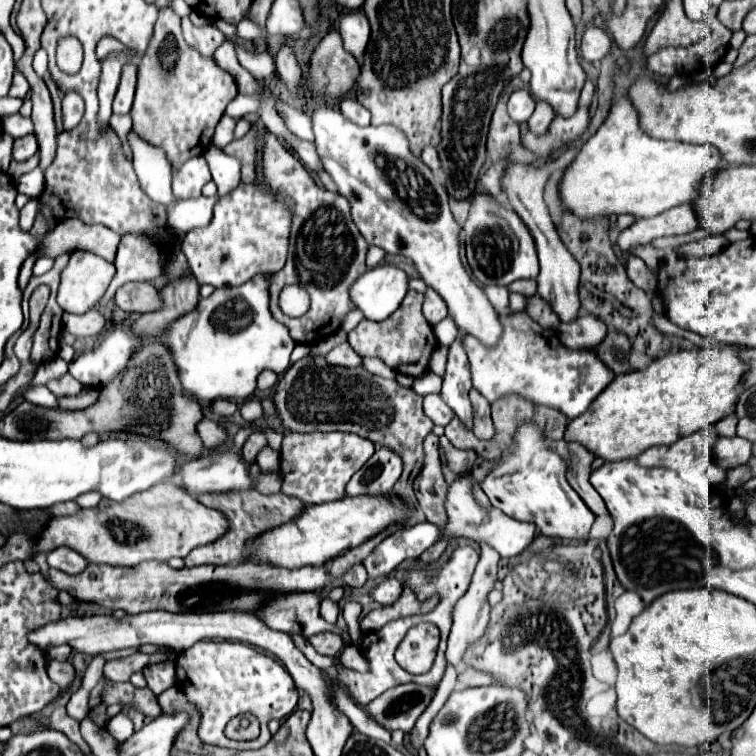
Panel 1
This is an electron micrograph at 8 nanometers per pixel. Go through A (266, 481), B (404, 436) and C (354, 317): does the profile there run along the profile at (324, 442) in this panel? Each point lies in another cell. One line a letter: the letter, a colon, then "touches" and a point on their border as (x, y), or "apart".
A: touches (281, 479)
B: touches (332, 431)
C: apart

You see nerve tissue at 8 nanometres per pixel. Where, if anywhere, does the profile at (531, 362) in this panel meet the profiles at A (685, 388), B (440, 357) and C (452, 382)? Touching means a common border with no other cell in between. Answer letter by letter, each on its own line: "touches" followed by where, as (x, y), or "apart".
A: touches (605, 387)
B: apart
C: touches (467, 361)

